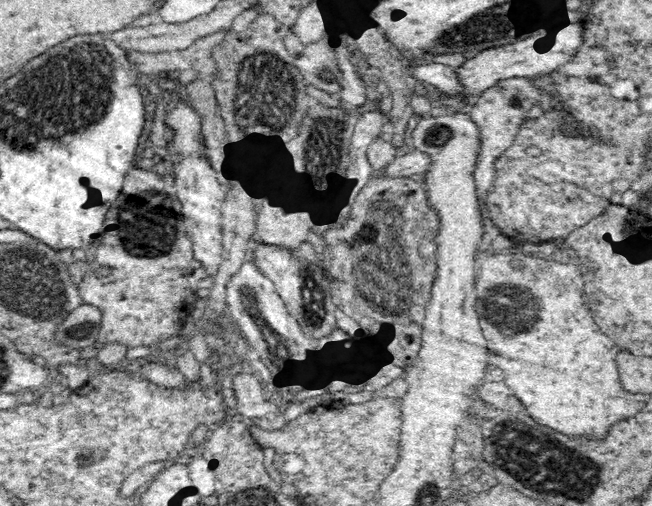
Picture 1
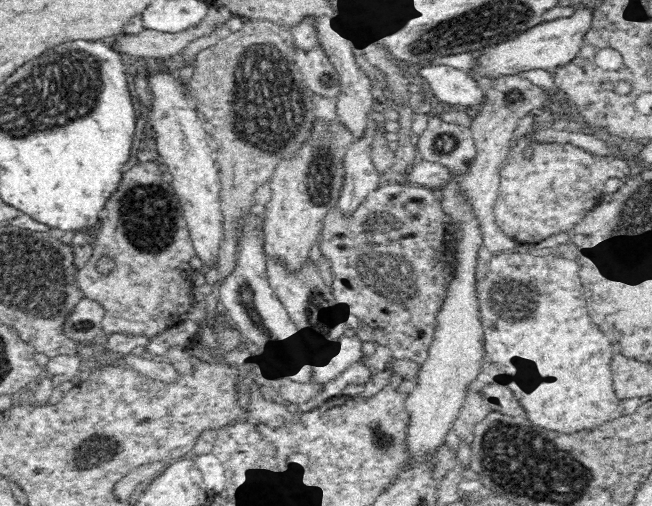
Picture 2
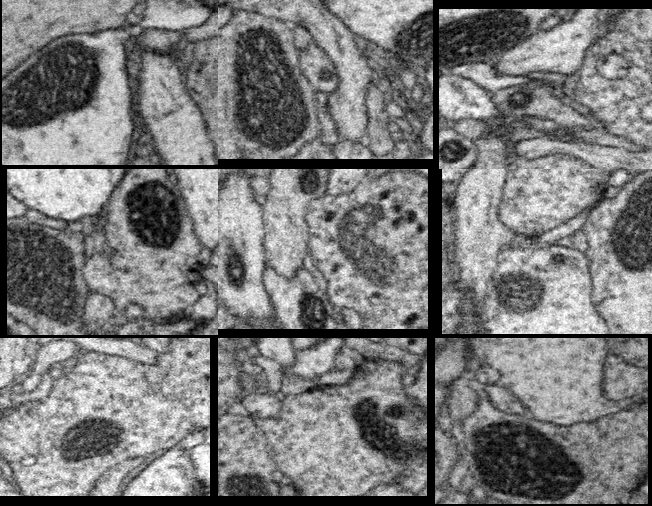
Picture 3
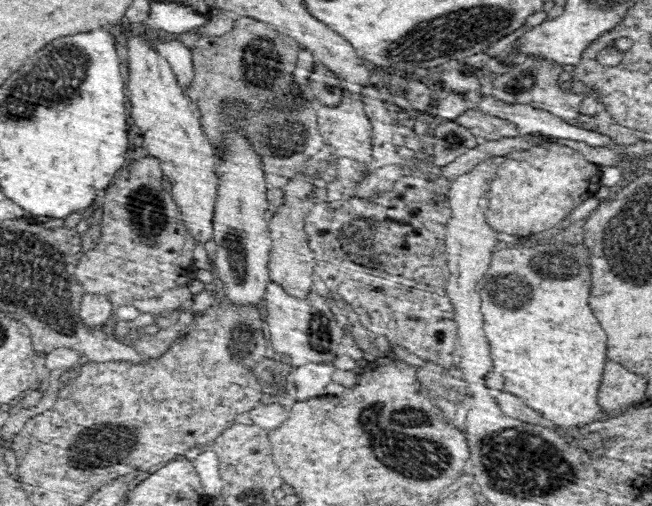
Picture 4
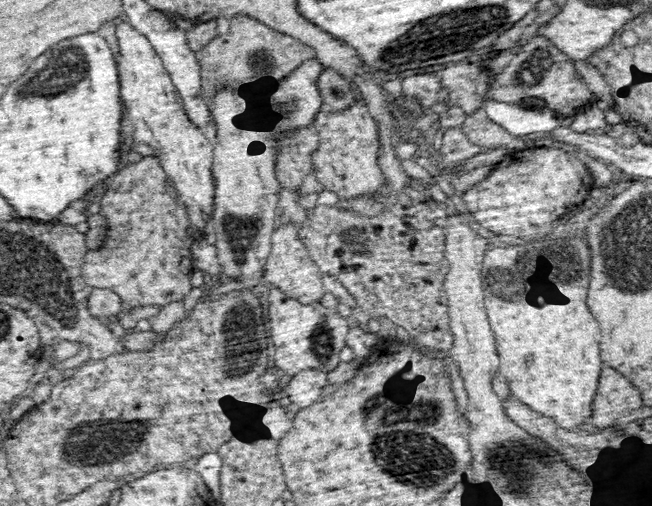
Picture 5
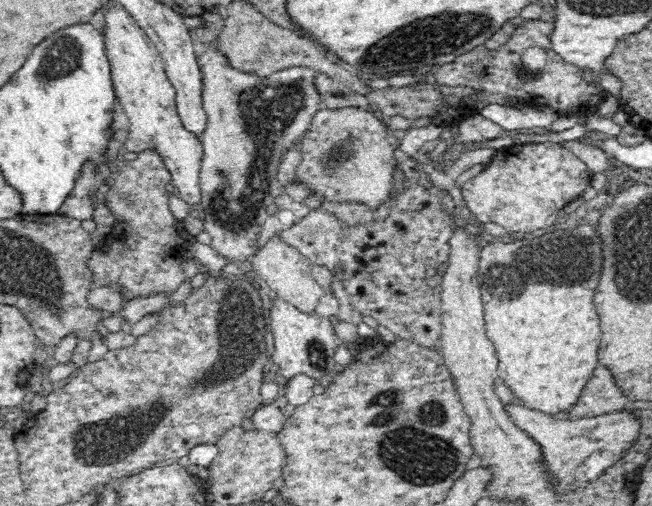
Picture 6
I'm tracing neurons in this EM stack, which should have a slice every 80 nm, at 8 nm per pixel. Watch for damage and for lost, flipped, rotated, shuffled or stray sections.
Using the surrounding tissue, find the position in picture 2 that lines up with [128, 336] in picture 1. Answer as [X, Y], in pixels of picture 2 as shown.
[128, 337]

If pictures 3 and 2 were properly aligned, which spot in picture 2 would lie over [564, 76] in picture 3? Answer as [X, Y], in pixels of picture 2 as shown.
[561, 68]

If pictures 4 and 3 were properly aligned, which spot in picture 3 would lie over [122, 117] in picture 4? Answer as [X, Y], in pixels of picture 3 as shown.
[124, 113]

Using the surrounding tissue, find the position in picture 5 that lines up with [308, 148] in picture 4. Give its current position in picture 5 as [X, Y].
[312, 151]

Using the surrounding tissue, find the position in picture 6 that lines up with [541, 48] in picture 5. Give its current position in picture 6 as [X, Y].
[536, 53]

